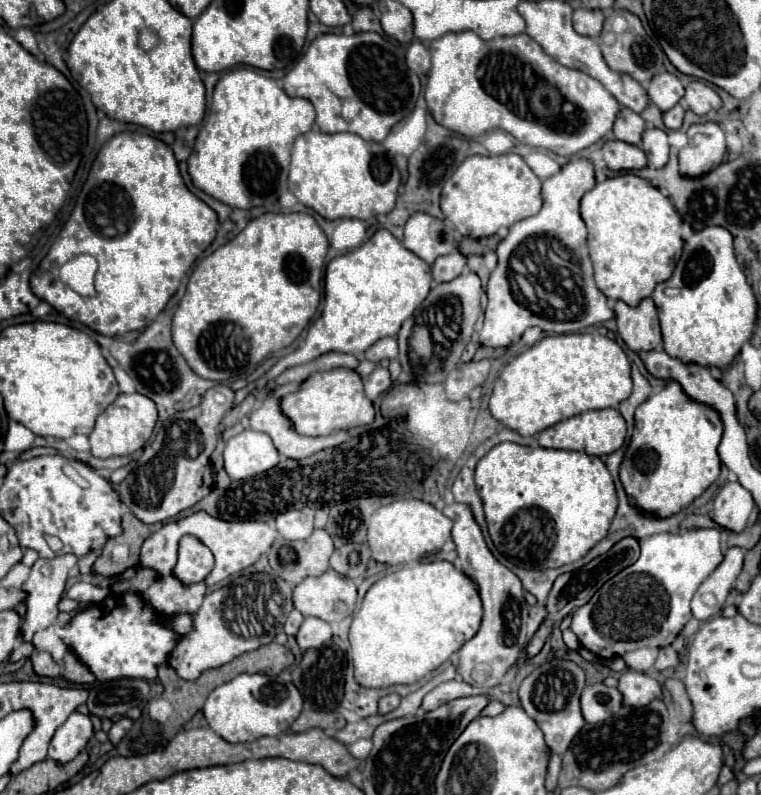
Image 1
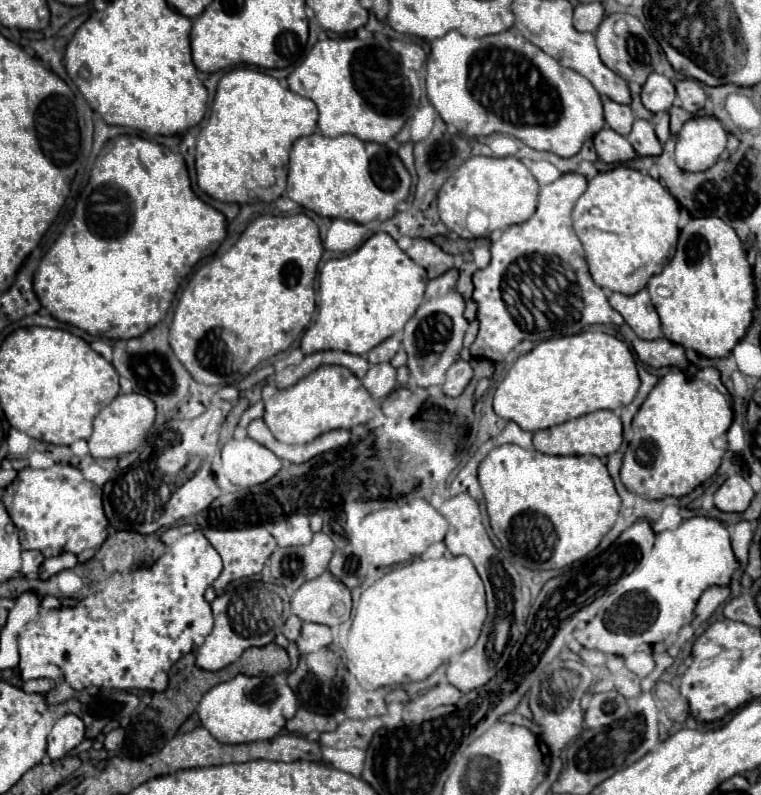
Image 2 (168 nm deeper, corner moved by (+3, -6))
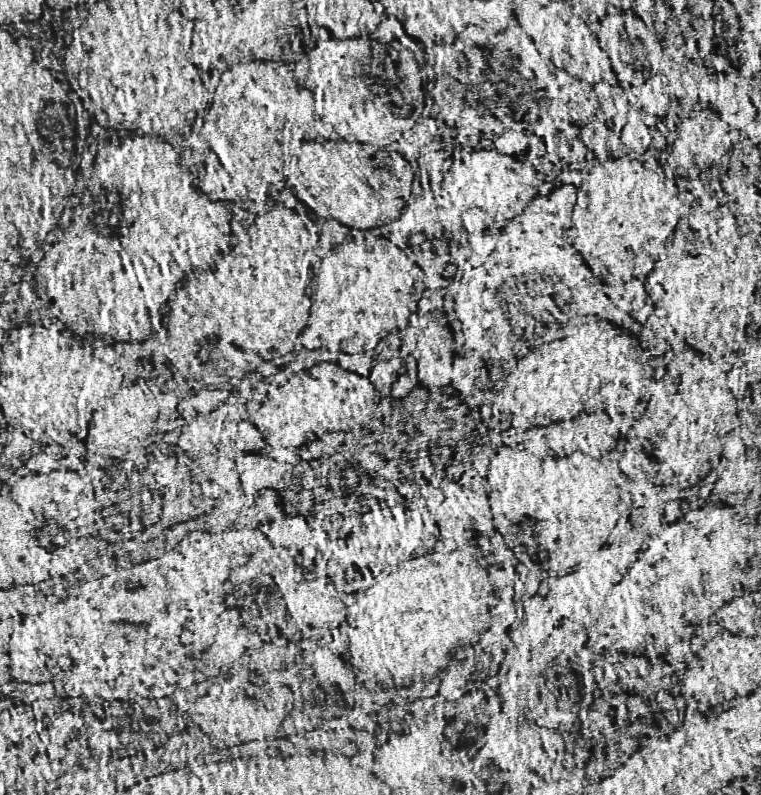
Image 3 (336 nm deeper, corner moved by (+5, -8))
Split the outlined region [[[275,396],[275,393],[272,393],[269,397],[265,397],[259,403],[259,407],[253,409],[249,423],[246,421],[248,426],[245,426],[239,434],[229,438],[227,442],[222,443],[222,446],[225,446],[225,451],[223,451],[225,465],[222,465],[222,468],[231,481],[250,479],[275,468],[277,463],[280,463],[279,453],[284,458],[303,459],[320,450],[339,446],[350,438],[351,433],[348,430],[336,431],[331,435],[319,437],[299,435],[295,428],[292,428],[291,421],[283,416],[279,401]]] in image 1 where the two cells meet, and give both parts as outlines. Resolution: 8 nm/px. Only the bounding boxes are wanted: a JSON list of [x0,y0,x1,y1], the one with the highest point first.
[[249,393,350,459],[222,426,280,481]]

